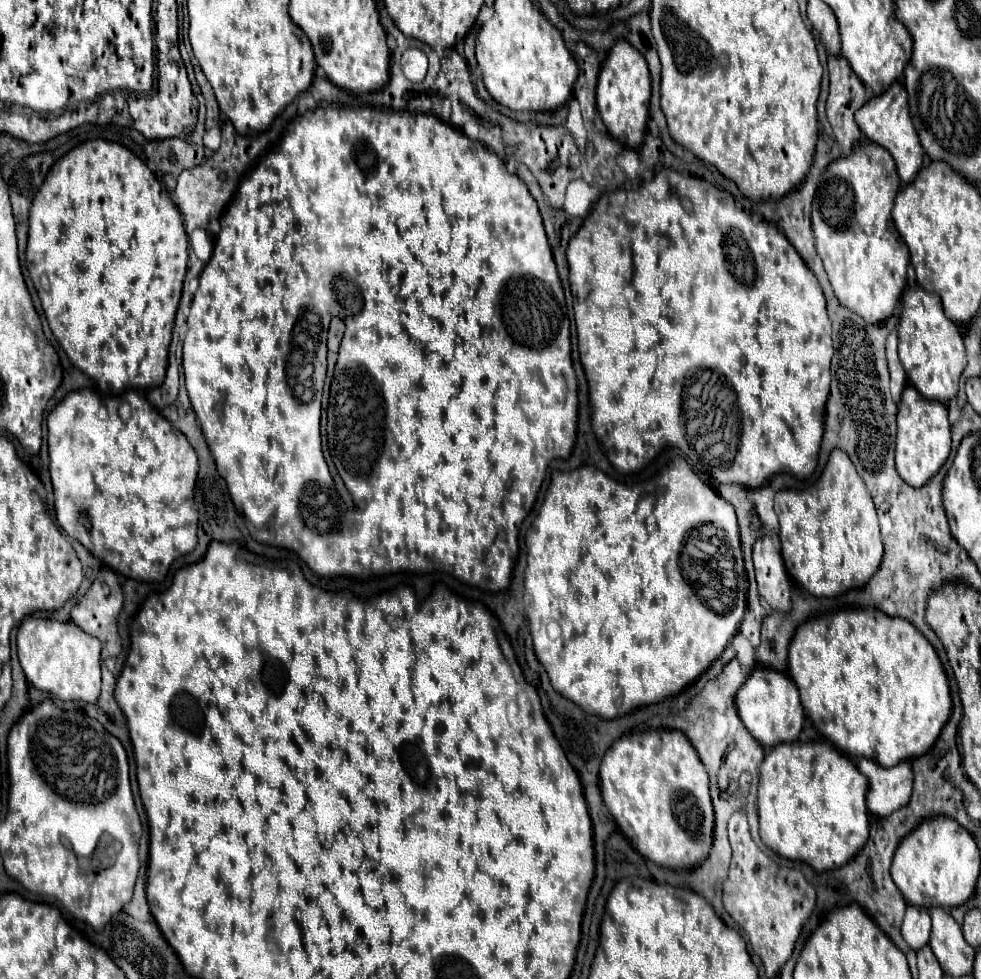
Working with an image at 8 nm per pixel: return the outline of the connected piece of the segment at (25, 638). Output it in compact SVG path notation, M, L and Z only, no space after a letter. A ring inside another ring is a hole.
M27 618L21 622L17 630L17 654L23 666L23 672L31 686L37 690L49 692L53 698L69 702L83 700L95 704L101 692L101 642L89 634L85 634L79 626L71 622L57 622L49 618Z

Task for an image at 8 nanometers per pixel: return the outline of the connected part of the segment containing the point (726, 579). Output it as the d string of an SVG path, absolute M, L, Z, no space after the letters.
M683 458L671 460L671 464L663 470L663 476L657 476L653 482L647 482L647 490L639 486L623 486L593 466L583 466L571 472L553 472L543 506L537 518L533 520L531 528L527 530L525 542L529 548L527 570L525 570L525 610L529 618L535 654L539 662L545 666L553 688L567 700L575 702L581 710L595 714L599 718L617 718L631 712L633 708L663 702L665 698L675 696L683 688L693 684L721 656L731 636L737 634L747 608L747 574L745 574L745 562L739 544L735 510L711 486L701 482Z

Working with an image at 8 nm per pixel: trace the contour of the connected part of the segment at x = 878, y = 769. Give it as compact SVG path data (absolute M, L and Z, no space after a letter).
M859 758L857 766L871 782L867 794L867 808L873 816L887 818L895 810L909 804L913 790L911 762L901 762L893 768L883 768L873 760Z

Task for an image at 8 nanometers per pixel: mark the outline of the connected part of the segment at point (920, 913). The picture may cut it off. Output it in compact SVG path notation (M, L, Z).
M909 904L907 912L905 912L905 920L903 920L901 932L903 932L903 938L907 940L907 944L915 952L925 948L929 944L929 932L931 932L929 912L925 908Z

